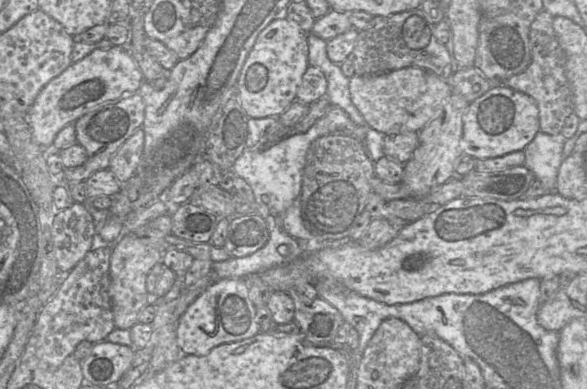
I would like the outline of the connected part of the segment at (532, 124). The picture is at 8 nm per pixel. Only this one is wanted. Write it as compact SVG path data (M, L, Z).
M495 83L471 103L463 115L461 152L475 159L501 157L524 151L539 130L539 111L535 100L503 83Z

